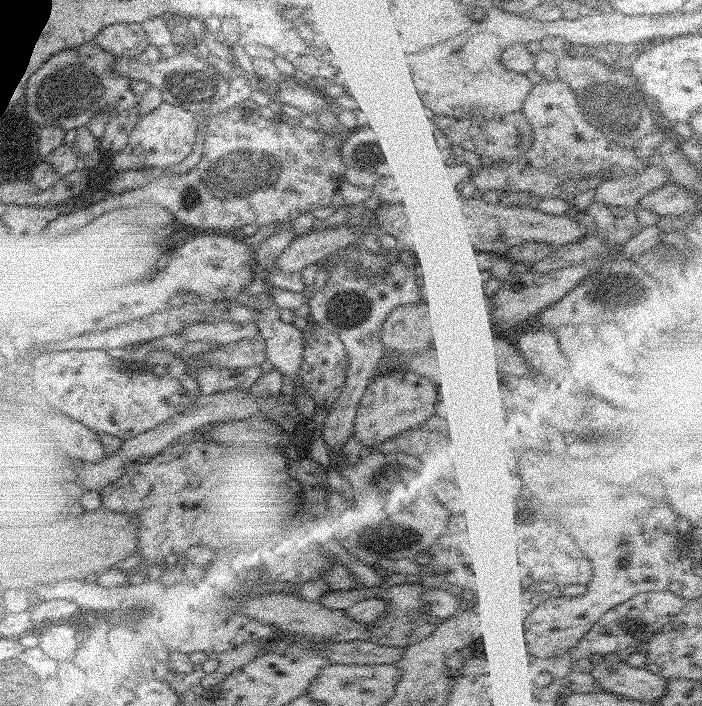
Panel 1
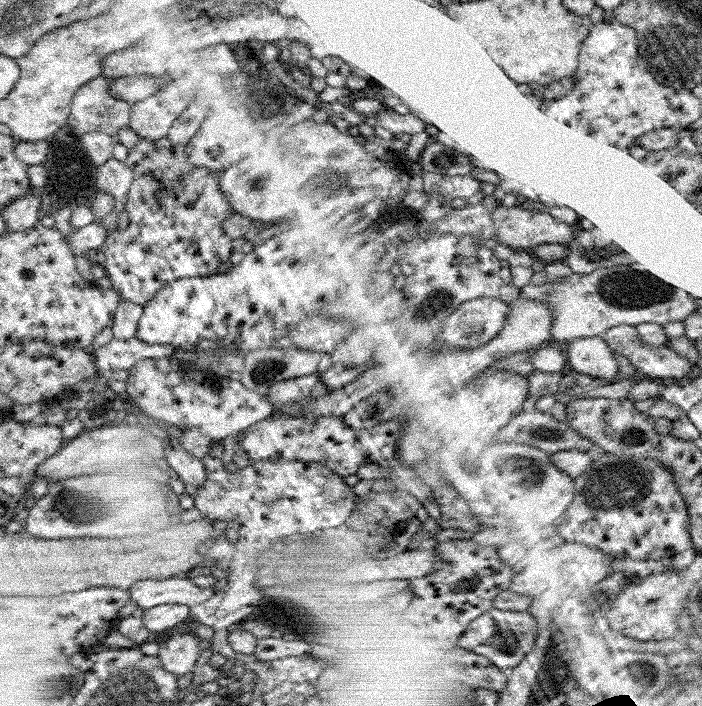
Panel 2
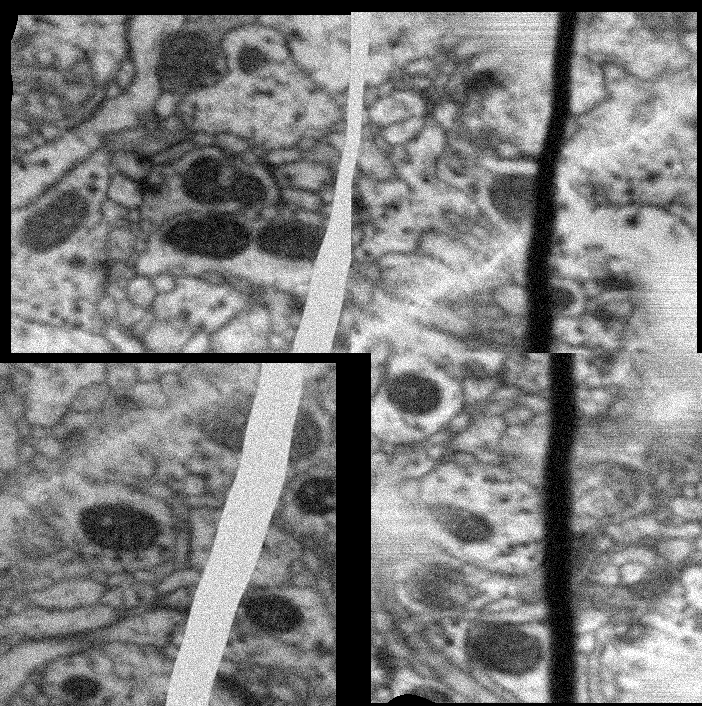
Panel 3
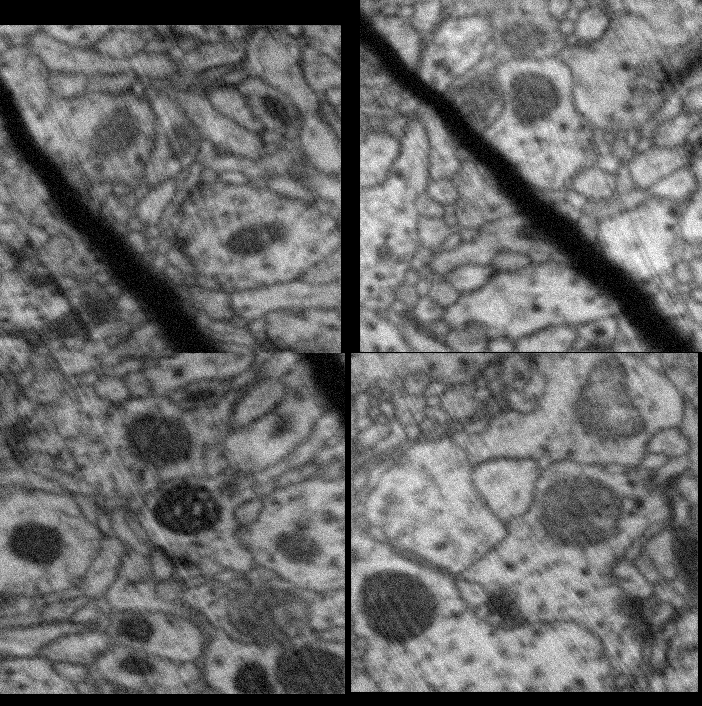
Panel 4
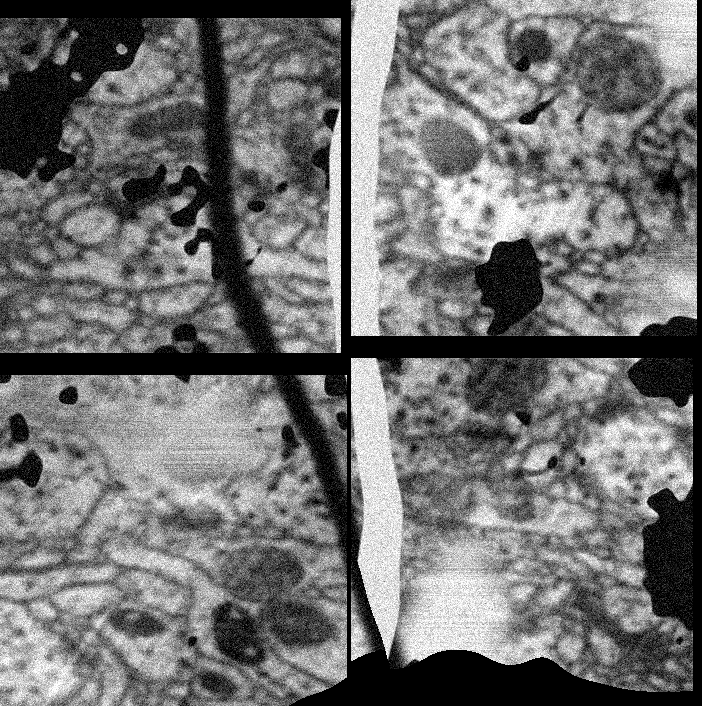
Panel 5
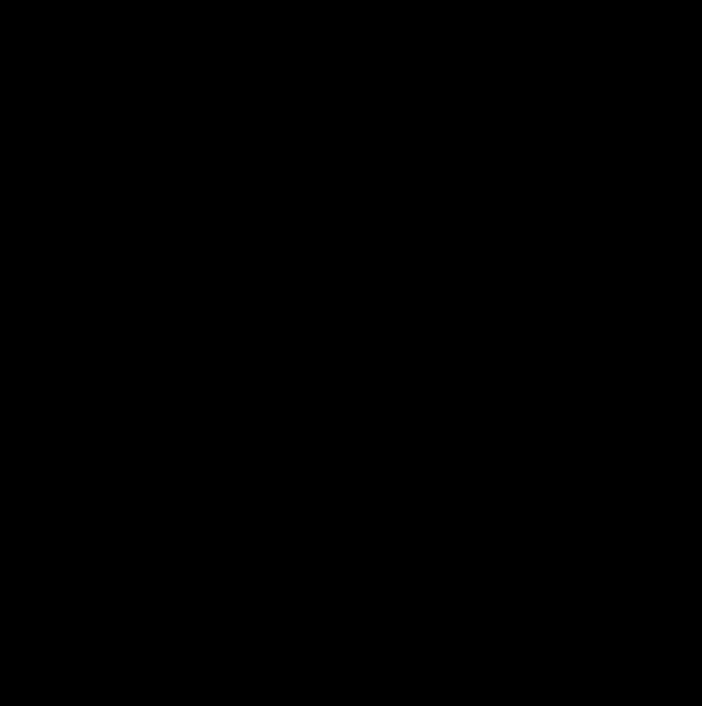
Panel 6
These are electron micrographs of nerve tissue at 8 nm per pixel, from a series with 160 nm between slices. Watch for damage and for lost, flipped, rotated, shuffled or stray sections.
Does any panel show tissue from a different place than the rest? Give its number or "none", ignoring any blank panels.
none

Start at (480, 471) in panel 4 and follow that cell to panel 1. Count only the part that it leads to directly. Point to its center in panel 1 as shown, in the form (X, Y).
(166, 134)

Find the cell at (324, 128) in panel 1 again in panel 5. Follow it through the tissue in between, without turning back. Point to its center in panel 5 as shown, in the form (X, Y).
(470, 49)

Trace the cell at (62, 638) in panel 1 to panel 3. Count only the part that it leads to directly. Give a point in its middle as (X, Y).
(701, 582)

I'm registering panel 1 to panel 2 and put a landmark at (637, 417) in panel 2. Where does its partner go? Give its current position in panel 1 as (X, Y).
(555, 449)

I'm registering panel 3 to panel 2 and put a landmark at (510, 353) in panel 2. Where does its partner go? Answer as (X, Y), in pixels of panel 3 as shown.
(360, 306)

